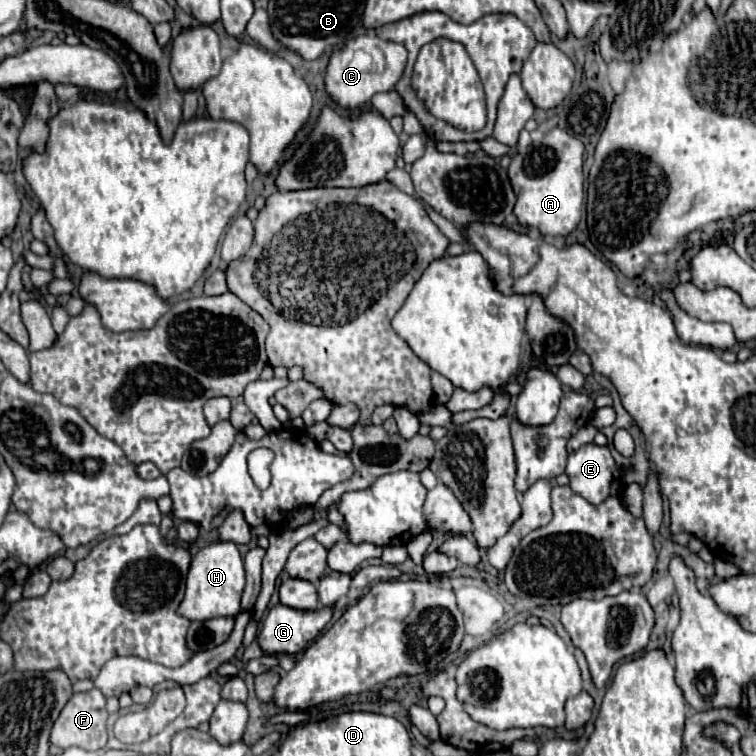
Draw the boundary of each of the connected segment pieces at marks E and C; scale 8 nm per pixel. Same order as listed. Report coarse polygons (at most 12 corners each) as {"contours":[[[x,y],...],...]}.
{"contours":[[[609,449],[569,455],[569,487],[593,505],[621,491]],[[373,33],[333,53],[325,89],[347,109],[391,91],[407,51]]]}

